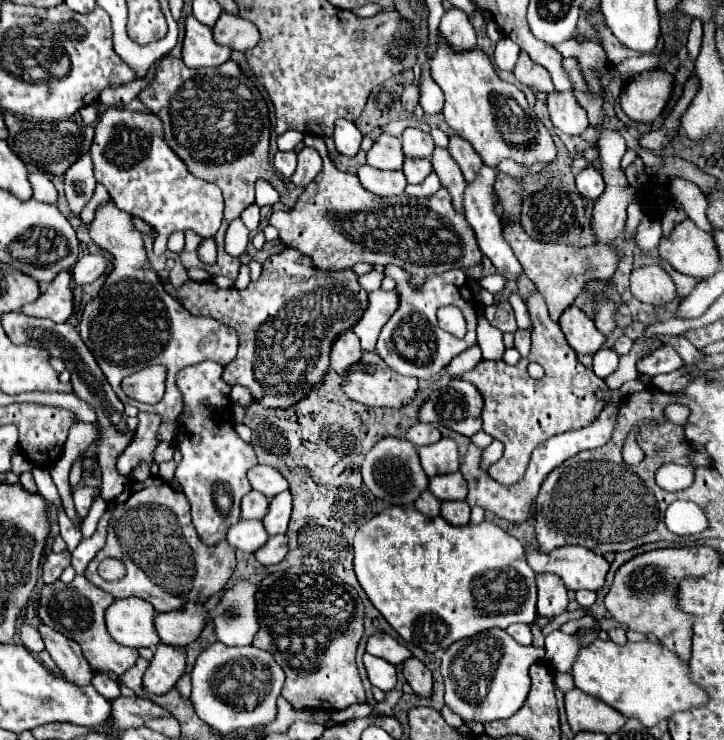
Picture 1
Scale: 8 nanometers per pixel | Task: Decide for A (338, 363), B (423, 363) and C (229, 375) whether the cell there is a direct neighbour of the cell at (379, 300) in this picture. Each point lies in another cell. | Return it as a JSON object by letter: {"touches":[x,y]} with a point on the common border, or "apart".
{"A":{"touches":[358,339]},"B":{"touches":[388,318]},"C":{"touches":[363,311]}}

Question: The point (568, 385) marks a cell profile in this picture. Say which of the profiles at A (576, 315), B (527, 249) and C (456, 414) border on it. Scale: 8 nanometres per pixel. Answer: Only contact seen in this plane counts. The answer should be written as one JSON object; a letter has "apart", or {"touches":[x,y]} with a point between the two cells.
{"A":{"touches":[566,339]},"B":{"touches":[546,306]},"C":{"touches":[479,396]}}

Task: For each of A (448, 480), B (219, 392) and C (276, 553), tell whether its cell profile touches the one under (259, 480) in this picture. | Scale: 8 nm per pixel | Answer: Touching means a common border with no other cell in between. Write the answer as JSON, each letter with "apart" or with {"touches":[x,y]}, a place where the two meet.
{"A":"apart","B":{"touches":[247,475]},"C":"apart"}

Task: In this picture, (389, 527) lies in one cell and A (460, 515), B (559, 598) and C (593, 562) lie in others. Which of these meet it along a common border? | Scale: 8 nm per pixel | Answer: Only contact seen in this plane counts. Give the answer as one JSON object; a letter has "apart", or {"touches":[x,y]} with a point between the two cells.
{"A":{"touches":[452,523]},"B":{"touches":[537,594]},"C":{"touches":[528,562]}}

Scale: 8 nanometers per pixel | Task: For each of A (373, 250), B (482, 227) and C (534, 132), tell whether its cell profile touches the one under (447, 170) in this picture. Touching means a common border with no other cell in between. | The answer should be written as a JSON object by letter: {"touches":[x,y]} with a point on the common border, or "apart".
{"A":{"touches":[451,201]},"B":{"touches":[463,200]},"C":"apart"}

